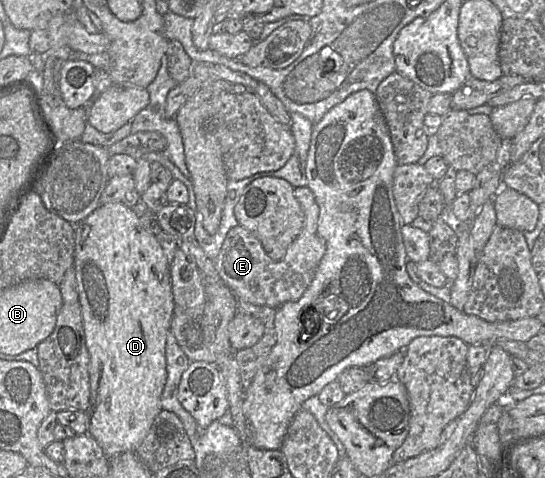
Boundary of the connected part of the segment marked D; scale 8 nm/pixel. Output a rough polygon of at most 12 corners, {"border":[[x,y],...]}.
{"border":[[132,208],[74,225],[86,433],[134,452],[162,411],[170,268]]}

